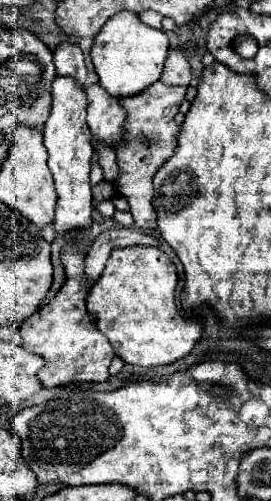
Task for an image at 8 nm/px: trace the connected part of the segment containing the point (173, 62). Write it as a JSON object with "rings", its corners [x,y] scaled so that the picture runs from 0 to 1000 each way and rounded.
{"rings":[[[631,94],[609,118],[594,162],[609,170],[697,170],[705,162],[705,130],[668,94]]]}

